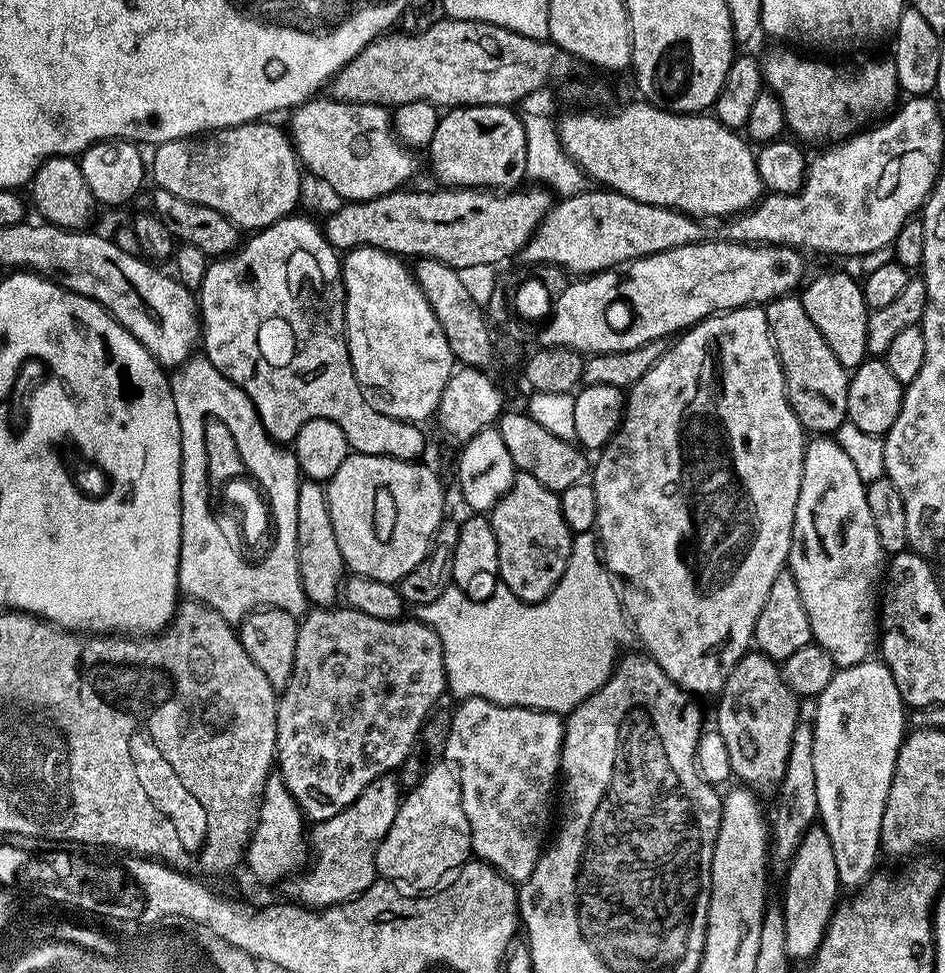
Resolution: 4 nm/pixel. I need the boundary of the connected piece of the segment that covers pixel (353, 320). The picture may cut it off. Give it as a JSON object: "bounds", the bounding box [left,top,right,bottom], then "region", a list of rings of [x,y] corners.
{"bounds":[342,248,458,422],"region":[[[354,248],[345,251],[342,256],[342,271],[344,273],[344,337],[348,340],[348,353],[354,374],[358,378],[360,387],[370,393],[372,405],[382,414],[395,420],[409,422],[424,422],[424,419],[435,417],[436,407],[440,405],[443,391],[458,362],[450,350],[450,342],[446,342],[446,334],[442,334],[442,326],[438,326],[438,318],[434,318],[434,310],[430,310],[430,302],[426,302],[426,294],[418,286],[413,269],[408,268],[403,259],[393,256],[390,252],[383,252],[377,248]]]}

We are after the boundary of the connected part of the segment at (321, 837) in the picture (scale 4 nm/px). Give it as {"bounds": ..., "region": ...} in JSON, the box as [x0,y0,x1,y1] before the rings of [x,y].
{"bounds":[288,774,402,910],"region":[[[392,774],[374,778],[374,782],[370,782],[370,786],[354,798],[354,802],[334,814],[334,818],[311,825],[310,863],[288,888],[292,895],[289,897],[295,903],[309,910],[331,908],[334,904],[345,904],[361,896],[371,884],[376,883],[376,851],[386,838],[402,799],[402,787],[396,778]]]}

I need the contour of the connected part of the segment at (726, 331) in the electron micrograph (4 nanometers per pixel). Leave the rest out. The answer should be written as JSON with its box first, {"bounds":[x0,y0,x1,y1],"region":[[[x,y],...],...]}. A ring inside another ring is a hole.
{"bounds":[590,306,806,698],"region":[[[749,306],[717,312],[715,316],[707,316],[679,333],[669,344],[672,345],[637,378],[636,385],[627,389],[623,421],[611,440],[599,449],[597,456],[600,457],[594,460],[590,483],[598,498],[595,531],[600,532],[598,548],[604,566],[608,575],[618,581],[620,605],[624,607],[624,615],[635,635],[636,632],[640,635],[644,643],[643,651],[658,666],[662,666],[665,674],[685,692],[696,698],[715,697],[726,686],[730,670],[734,670],[745,652],[753,647],[754,626],[758,622],[758,614],[762,614],[762,606],[766,606],[770,585],[780,572],[785,571],[794,530],[794,510],[798,506],[798,490],[804,477],[806,431],[788,401],[782,366],[763,307]]]}

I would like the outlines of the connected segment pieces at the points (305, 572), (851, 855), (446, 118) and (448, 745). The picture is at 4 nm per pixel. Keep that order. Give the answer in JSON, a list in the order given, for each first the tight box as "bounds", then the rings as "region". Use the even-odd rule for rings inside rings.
[{"bounds":[296,479,346,608],"region":[[[301,479],[298,486],[298,538],[296,539],[298,574],[302,590],[309,605],[331,608],[341,599],[346,569],[342,550],[334,538],[334,526],[330,523],[330,506],[325,485],[318,480]]]},{"bounds":[814,658,906,890],"region":[[[876,658],[863,660],[849,668],[836,671],[830,678],[830,686],[815,697],[814,715],[814,786],[818,786],[819,827],[826,830],[830,846],[834,849],[834,866],[838,866],[840,887],[859,890],[876,871],[876,856],[881,855],[880,835],[882,814],[886,810],[886,798],[890,794],[890,782],[894,778],[894,766],[898,750],[906,735],[904,728],[904,699],[894,686],[894,678],[883,662]]]},{"bounds":[426,104,528,190],"region":[[[469,104],[445,111],[426,152],[432,155],[439,183],[450,188],[515,190],[525,183],[528,174],[521,113],[503,104]]]},{"bounds":[443,696,564,881],"region":[[[477,696],[461,699],[457,704],[460,705],[444,740],[443,759],[456,771],[460,783],[462,810],[466,810],[466,822],[470,822],[472,851],[506,879],[526,881],[549,835],[552,804],[548,799],[555,788],[557,791],[561,775],[564,720],[554,712],[507,708]]]}]

